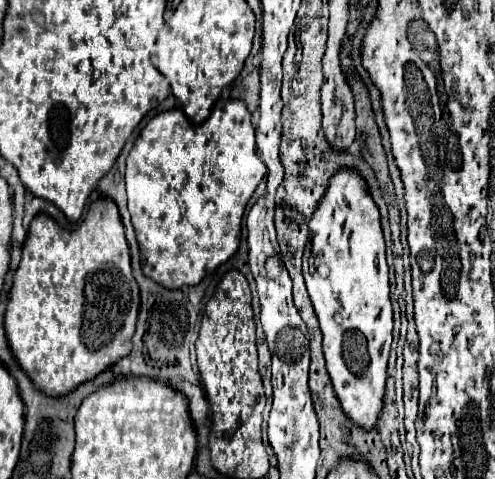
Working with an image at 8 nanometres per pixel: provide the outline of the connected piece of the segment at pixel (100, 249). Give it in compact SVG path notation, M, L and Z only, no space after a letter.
M110 197L96 199L90 205L90 209L88 209L84 221L80 223L80 227L76 227L74 231L62 229L52 217L48 217L44 213L38 213L32 219L30 229L28 229L28 235L26 235L26 241L22 245L22 259L20 259L20 265L18 265L18 269L14 273L14 283L12 283L12 289L10 289L10 295L8 295L8 305L6 305L6 313L4 313L4 329L6 329L8 345L10 345L12 353L14 353L14 357L18 359L20 367L26 371L26 375L32 379L32 383L40 391L44 391L44 395L62 397L68 391L76 389L76 385L80 385L80 383L96 377L98 373L106 371L116 361L120 361L122 357L130 355L130 351L132 351L132 337L134 337L134 331L136 331L138 307L140 307L140 291L138 291L138 285L136 285L136 281L132 277L130 247L128 247L126 237L124 237L124 225L122 225L122 219L120 219L120 211L118 211L116 203Z

